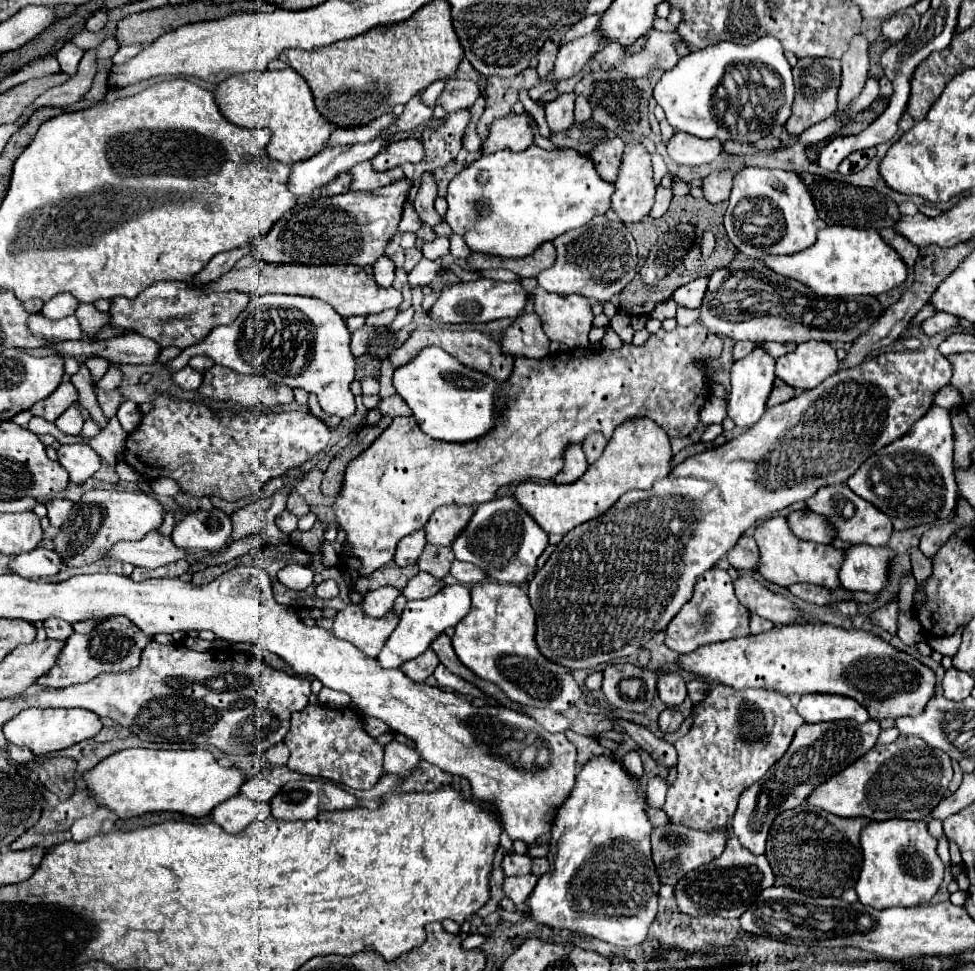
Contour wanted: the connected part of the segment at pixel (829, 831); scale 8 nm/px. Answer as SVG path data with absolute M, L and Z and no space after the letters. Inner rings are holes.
M795 807L783 811L771 825L765 857L775 873L775 885L787 885L803 895L841 897L845 889L853 889L861 871L861 829L867 819L843 819L823 809L803 811Z

